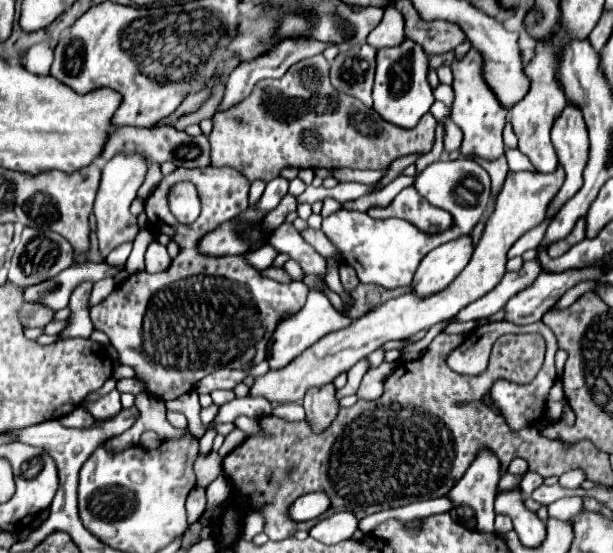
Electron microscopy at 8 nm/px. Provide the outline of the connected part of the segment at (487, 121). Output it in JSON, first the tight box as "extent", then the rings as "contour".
{"extent":[452,49,508,161],"contour":[[[470,49],[462,61],[452,63],[454,73],[454,105],[452,105],[452,121],[460,127],[464,133],[460,153],[464,157],[478,157],[486,161],[496,161],[504,155],[504,141],[502,141],[502,129],[506,125],[508,109],[498,101],[496,93],[490,89],[490,85],[484,81],[484,57],[478,49]]]}

